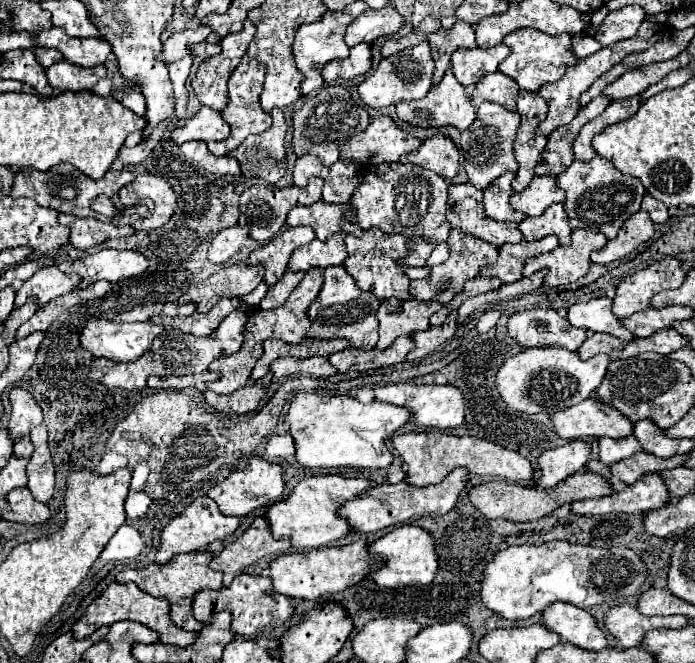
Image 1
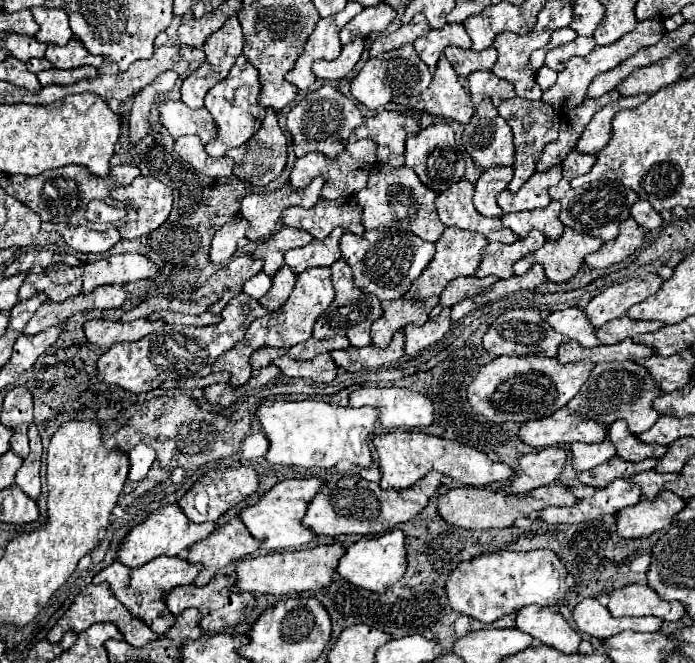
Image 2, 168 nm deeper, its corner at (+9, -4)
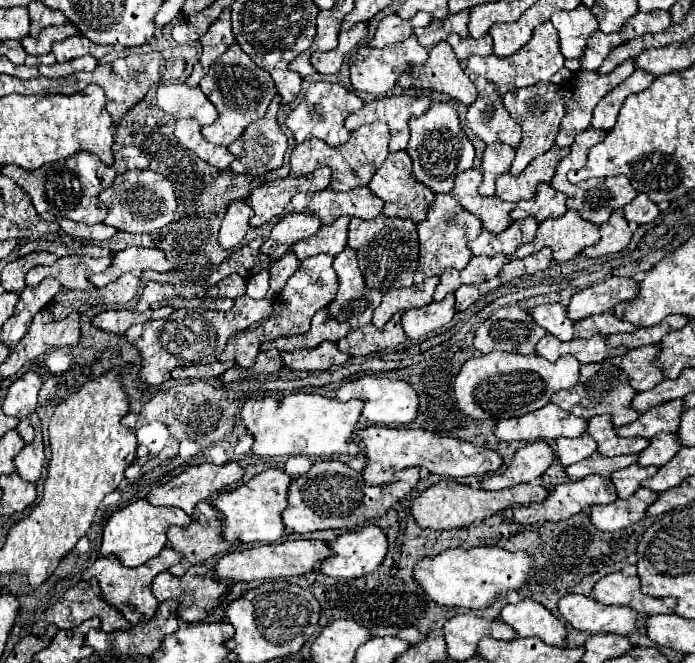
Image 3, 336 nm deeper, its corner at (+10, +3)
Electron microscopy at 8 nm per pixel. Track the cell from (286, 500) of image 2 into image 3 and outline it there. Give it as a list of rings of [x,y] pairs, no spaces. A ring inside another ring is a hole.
[[[270,468],[258,476],[254,476],[250,482],[224,492],[216,498],[212,498],[212,504],[224,514],[224,538],[228,542],[282,542],[288,532],[282,522],[282,512],[288,506],[288,488],[290,488],[292,476],[286,474],[282,468]]]

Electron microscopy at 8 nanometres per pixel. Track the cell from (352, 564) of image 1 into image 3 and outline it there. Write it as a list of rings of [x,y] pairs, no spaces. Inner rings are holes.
[[[292,540],[282,544],[264,544],[250,550],[234,550],[224,554],[216,564],[216,576],[236,582],[260,582],[260,580],[274,580],[274,578],[292,578],[304,576],[314,572],[326,558],[330,558],[332,550],[324,540]]]

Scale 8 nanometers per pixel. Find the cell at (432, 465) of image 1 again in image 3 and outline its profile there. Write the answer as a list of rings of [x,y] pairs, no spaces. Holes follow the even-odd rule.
[[[368,426],[358,430],[358,438],[366,446],[366,468],[364,480],[366,484],[382,486],[390,484],[394,472],[418,466],[428,470],[430,474],[446,476],[446,478],[464,478],[464,476],[486,476],[498,472],[502,466],[500,454],[488,450],[484,446],[476,446],[464,440],[454,440],[448,436],[440,436],[426,430],[410,430],[410,428],[386,428],[386,426]]]

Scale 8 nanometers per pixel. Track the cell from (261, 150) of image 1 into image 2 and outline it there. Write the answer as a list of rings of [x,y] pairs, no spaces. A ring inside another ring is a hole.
[[[267,109],[267,115],[261,123],[261,129],[241,147],[227,151],[225,155],[233,157],[233,173],[241,179],[259,179],[267,185],[285,169],[287,163],[287,139],[277,125],[277,115],[273,109]]]

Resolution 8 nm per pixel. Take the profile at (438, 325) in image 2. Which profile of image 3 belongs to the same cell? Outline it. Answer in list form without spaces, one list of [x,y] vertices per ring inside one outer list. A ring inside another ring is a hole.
[[[448,294],[442,302],[432,302],[424,308],[408,310],[402,314],[402,326],[410,340],[420,340],[428,332],[446,326],[454,316],[454,294]]]

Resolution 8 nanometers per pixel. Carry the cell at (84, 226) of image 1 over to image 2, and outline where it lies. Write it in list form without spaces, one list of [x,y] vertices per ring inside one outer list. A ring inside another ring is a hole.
[[[45,223],[45,227],[49,227],[49,231],[57,231],[67,245],[71,245],[75,251],[81,251],[81,253],[105,253],[121,239],[117,229],[93,231],[87,227],[53,225],[53,223]]]

